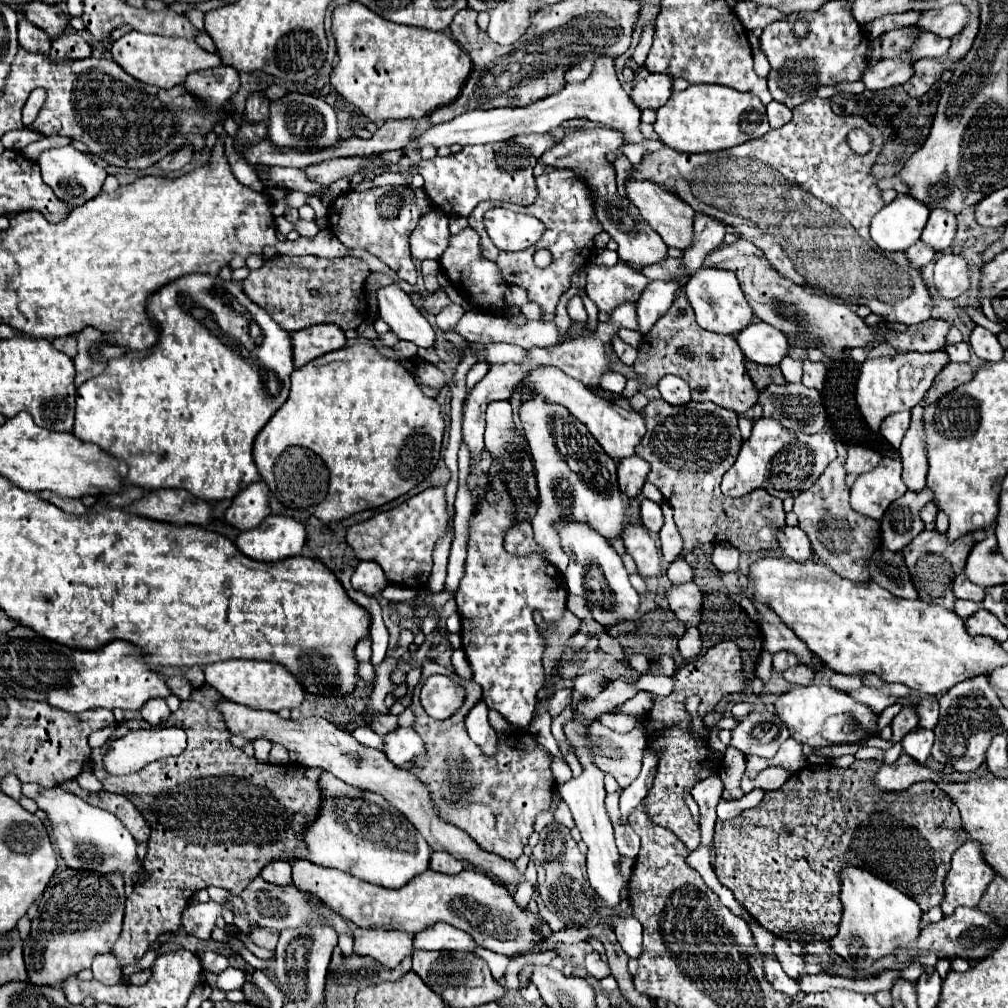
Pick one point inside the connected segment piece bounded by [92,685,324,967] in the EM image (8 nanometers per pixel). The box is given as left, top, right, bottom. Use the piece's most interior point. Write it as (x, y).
(218, 817)

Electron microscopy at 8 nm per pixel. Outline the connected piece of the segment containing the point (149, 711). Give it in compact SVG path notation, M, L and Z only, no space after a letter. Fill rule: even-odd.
M152 699L150 703L146 703L140 709L140 713L142 713L142 719L146 723L150 723L152 727L164 725L168 721L168 717L170 717L170 709L168 709L168 705L166 705L164 699Z

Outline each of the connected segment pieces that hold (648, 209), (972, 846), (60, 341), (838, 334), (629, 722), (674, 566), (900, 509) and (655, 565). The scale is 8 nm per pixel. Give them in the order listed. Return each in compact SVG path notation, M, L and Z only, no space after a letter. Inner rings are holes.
M630 171L630 177L626 179L624 183L624 191L626 191L626 199L630 199L642 219L654 229L658 231L658 235L664 239L664 243L668 247L678 247L682 249L682 245L690 245L690 233L692 233L692 221L694 221L694 209L680 201L674 193L666 191L662 185L654 183L654 181L648 181L648 179L632 179L632 171Z
M968 839L954 853L950 871L944 881L944 901L940 903L944 915L954 913L958 905L976 907L996 871L984 859L978 841Z
M66 335L66 337L58 337L52 341L52 345L56 349L60 349L62 353L66 353L68 357L76 355L76 337L74 335Z
M738 239L732 245L722 243L720 247L724 249L724 253L720 255L720 261L708 259L708 261L704 261L704 265L732 271L738 277L742 293L748 299L750 307L756 311L758 319L774 325L776 329L780 329L784 333L796 333L800 329L802 333L810 333L810 335L820 337L824 343L822 351L826 355L830 355L832 359L848 357L844 353L844 349L864 347L864 345L872 343L872 339L874 339L872 329L866 327L864 321L846 303L840 303L840 301L830 299L826 295L808 293L806 289L794 285L792 281L778 277L770 269L770 263L766 261L764 253L754 243L750 243L746 239Z
M604 715L600 719L600 723L612 731L628 733L636 727L636 717L632 717L632 715Z
M676 559L676 561L672 561L670 567L668 567L668 571L666 571L666 575L668 575L668 579L670 579L672 583L676 583L676 585L694 581L692 567L690 567L684 559Z
M924 489L922 493L906 491L886 509L880 523L882 541L890 551L900 551L924 529L918 513L922 505L926 505L930 499L932 499L930 489Z
M638 499L630 501L630 513L626 517L626 529L622 533L622 541L626 545L626 553L632 555L638 573L644 579L658 579L662 575L662 563L660 563L660 555L656 549L654 539L650 537L650 533L646 531L646 527L642 527L640 521L640 513L638 513Z

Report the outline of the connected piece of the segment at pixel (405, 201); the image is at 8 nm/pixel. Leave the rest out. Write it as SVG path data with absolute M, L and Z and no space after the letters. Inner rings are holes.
M376 187L362 193L344 193L330 205L330 229L346 247L360 247L390 265L400 279L416 285L418 271L410 257L408 237L424 215L416 205L416 193L410 187Z

